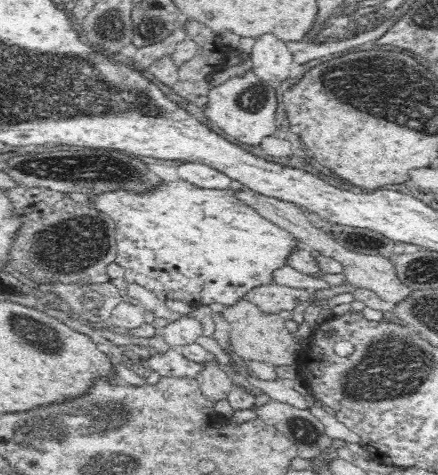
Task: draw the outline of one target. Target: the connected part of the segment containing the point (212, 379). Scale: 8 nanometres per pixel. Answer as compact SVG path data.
M216 361L202 363L205 369L196 377L197 383L203 395L213 404L222 399L227 399L228 393L233 387L228 373Z

